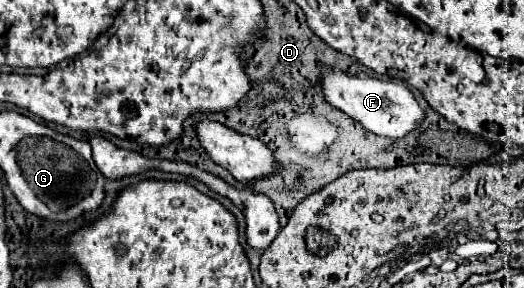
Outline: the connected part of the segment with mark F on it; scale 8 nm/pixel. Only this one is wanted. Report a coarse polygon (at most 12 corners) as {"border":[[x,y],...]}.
{"border":[[321,69],[325,99],[403,139],[425,111],[403,83]]}

